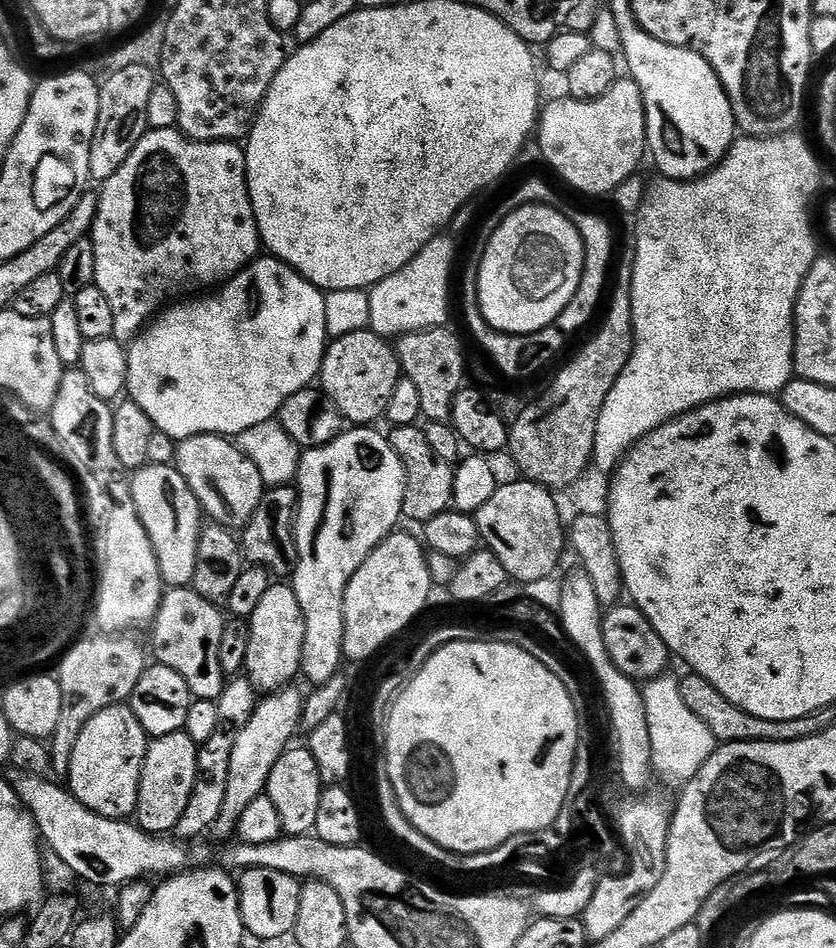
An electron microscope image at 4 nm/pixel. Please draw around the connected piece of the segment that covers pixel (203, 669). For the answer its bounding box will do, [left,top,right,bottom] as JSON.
[150,587,226,701]

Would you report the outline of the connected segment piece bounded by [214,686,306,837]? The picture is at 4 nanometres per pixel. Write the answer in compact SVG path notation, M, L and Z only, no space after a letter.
M289 686L265 695L257 703L250 722L246 722L242 734L238 734L234 742L234 754L230 754L230 774L226 774L226 798L222 801L222 814L214 829L215 835L231 837L243 811L250 807L250 802L267 793L270 770L274 770L278 758L282 758L282 754L288 751L295 741L292 739L300 732L305 699L303 691L300 693L296 686Z

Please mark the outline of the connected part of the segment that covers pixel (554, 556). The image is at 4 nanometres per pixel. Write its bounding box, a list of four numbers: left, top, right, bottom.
[474,478,566,584]

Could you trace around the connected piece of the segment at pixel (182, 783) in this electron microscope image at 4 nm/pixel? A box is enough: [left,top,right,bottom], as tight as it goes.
[135,732,199,838]

